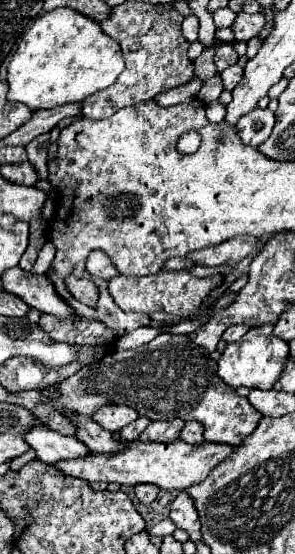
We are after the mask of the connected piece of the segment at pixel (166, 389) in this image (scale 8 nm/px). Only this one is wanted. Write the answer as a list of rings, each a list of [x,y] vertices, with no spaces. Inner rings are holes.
[[[159,333],[153,341],[137,349],[111,351],[103,359],[85,365],[79,373],[67,377],[63,383],[51,385],[57,395],[41,397],[41,401],[49,403],[61,415],[69,411],[87,415],[89,419],[93,419],[95,411],[107,403],[135,407],[151,421],[167,421],[173,419],[173,415],[185,421],[195,419],[205,427],[205,441],[239,445],[255,431],[263,415],[251,407],[247,397],[241,397],[233,387],[227,387],[227,383],[217,377],[215,367],[211,367],[209,361],[213,361],[209,353],[195,345],[189,337]]]

